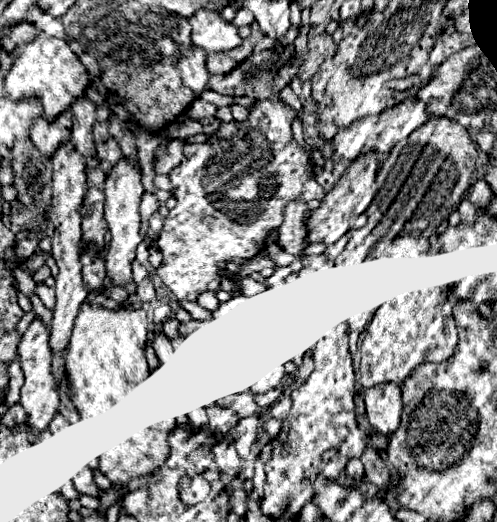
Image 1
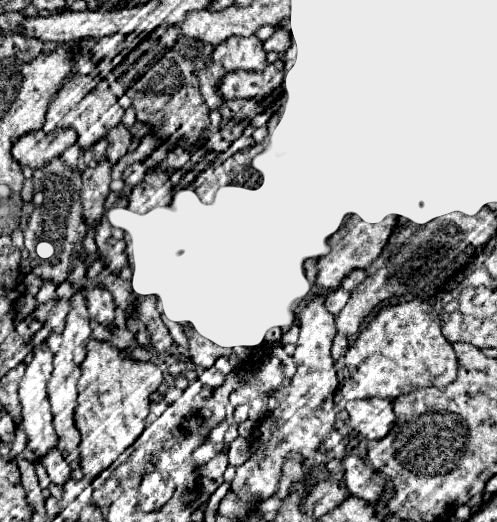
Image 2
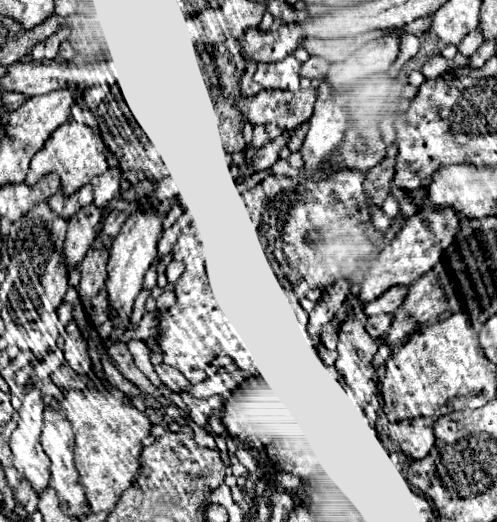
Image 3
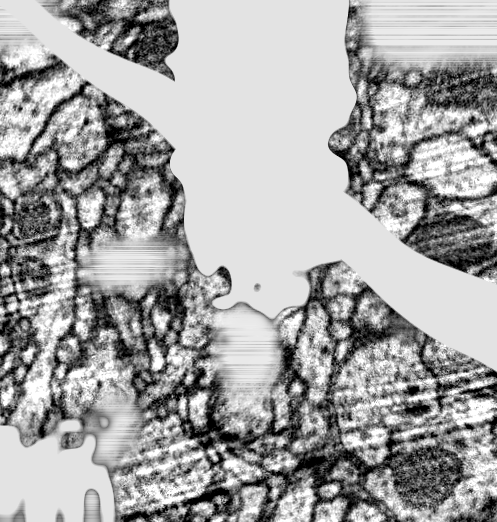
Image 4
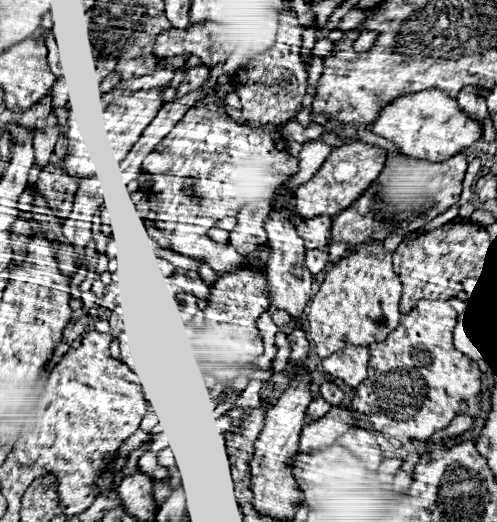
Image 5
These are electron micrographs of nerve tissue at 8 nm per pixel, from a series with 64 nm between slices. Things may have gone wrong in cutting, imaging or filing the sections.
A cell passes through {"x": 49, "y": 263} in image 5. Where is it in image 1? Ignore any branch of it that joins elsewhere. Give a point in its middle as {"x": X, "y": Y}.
{"x": 107, "y": 357}

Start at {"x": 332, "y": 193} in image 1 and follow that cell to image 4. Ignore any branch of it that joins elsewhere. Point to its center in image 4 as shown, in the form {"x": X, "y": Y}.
{"x": 401, "y": 205}

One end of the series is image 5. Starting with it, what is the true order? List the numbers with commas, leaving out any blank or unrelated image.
5, 4, 3, 2, 1

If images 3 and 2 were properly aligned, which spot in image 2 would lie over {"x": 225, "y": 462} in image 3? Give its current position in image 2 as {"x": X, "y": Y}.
{"x": 225, "y": 417}

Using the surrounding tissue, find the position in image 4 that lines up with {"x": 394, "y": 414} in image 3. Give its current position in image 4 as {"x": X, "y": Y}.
{"x": 346, "y": 422}

